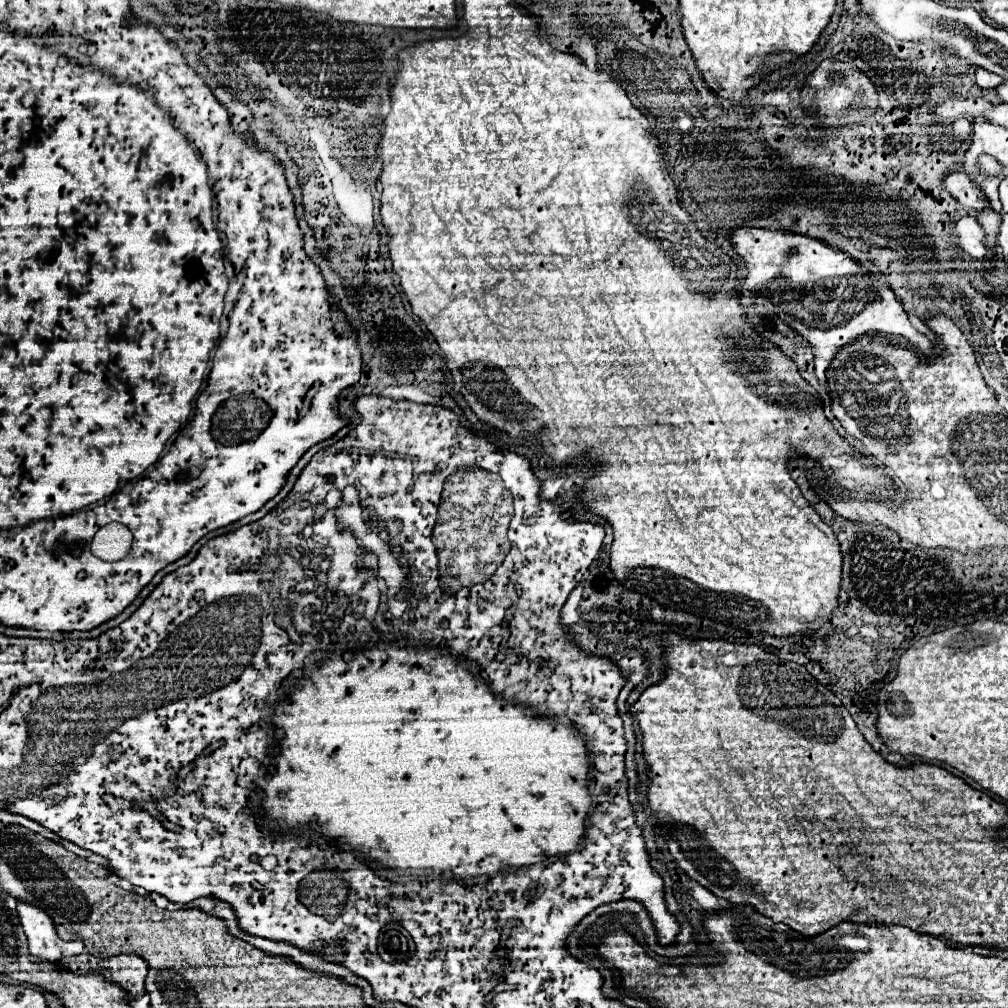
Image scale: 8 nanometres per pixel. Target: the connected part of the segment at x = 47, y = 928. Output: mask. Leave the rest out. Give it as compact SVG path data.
M18 902L18 918L24 928L24 934L28 936L30 952L46 962L60 962L64 956L80 954L82 942L78 940L60 940L54 922L46 912L40 912L40 908L32 904Z

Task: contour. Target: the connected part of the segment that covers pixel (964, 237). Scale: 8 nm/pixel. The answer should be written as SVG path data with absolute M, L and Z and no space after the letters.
M966 214L960 220L954 222L954 234L956 234L956 244L968 252L972 258L982 260L986 256L984 248L984 230L976 222L974 214Z

